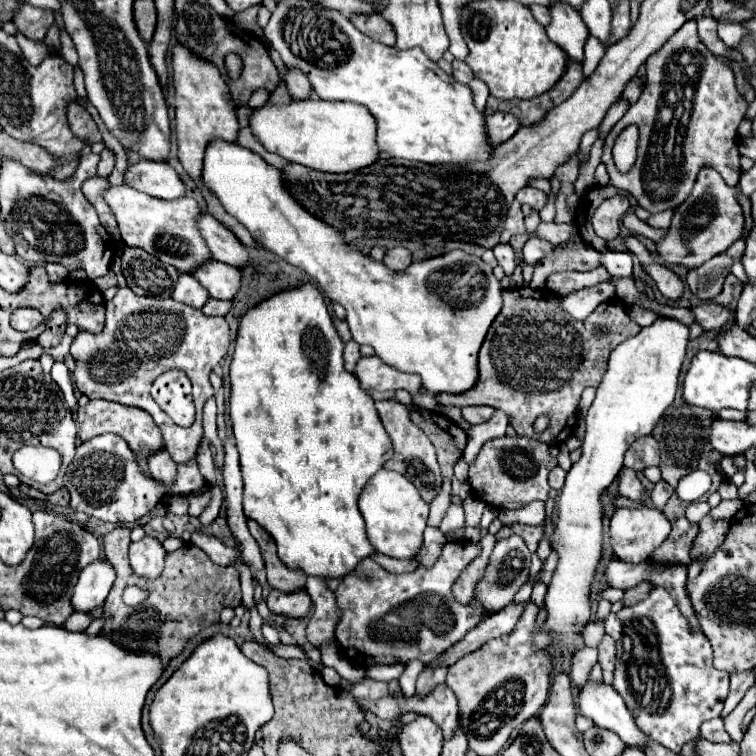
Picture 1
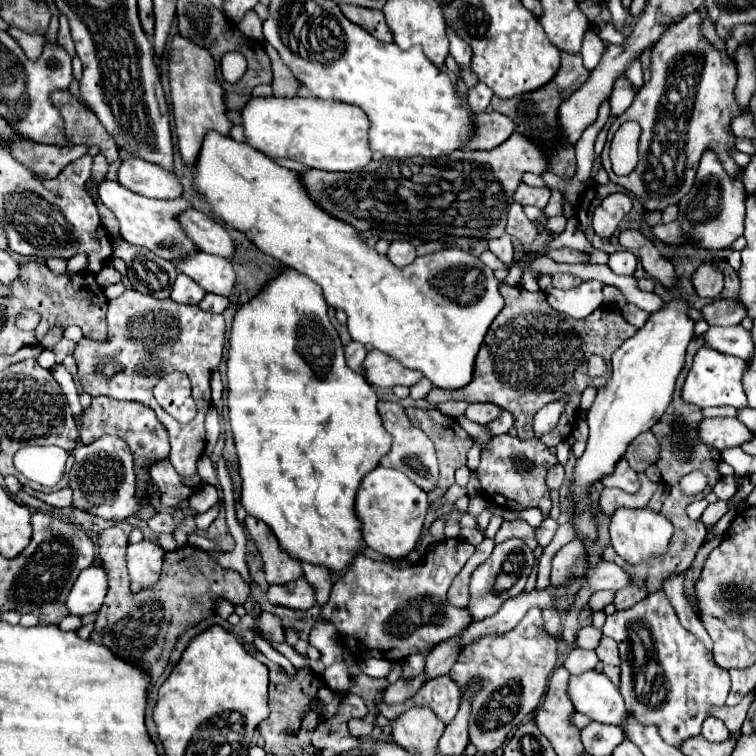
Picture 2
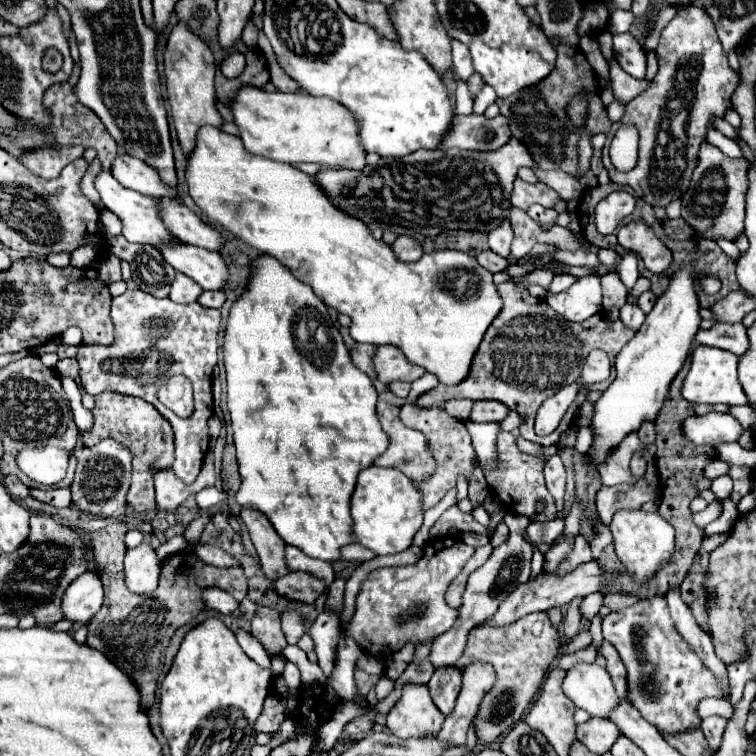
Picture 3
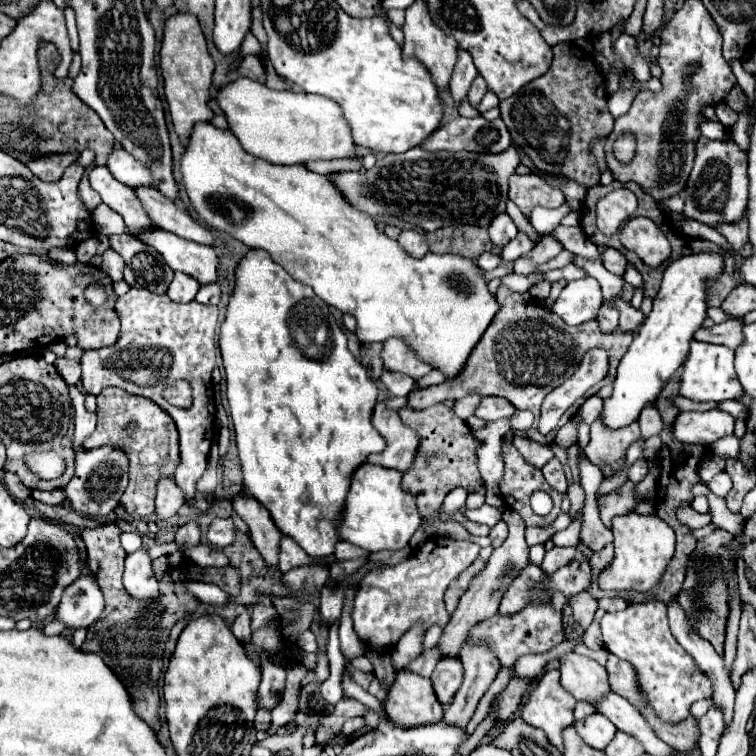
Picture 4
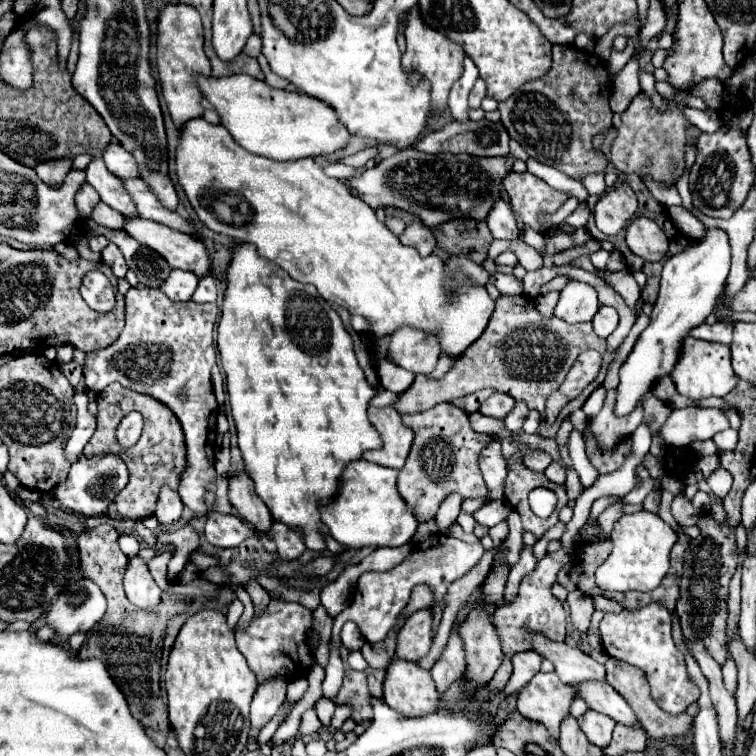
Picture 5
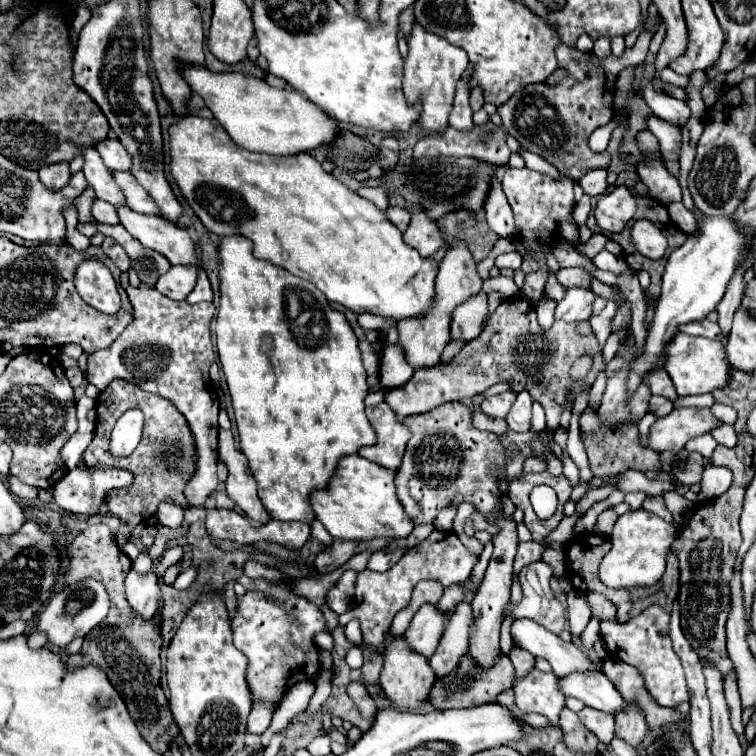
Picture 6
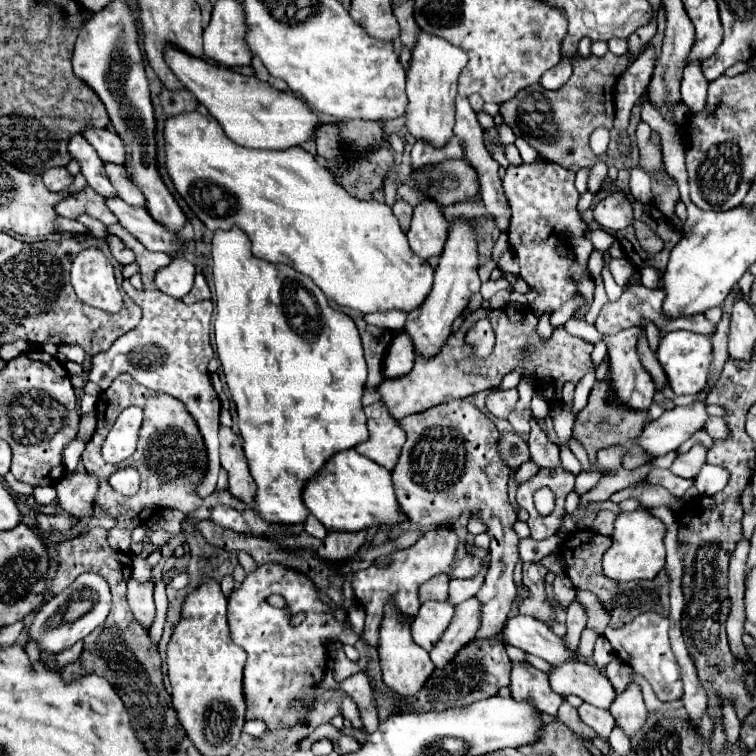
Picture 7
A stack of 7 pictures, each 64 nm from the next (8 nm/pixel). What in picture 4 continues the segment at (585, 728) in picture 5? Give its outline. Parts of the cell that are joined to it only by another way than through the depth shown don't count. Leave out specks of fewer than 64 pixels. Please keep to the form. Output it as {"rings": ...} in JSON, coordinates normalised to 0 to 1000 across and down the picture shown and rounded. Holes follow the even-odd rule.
{"rings":[[[786,942],[778,950],[765,952],[759,963],[767,971],[767,976],[786,992],[799,992],[815,971],[815,960],[794,942]]]}

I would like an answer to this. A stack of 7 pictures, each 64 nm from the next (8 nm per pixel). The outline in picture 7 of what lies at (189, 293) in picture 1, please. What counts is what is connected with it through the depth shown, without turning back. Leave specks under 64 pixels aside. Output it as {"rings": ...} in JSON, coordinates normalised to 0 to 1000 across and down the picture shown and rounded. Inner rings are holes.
{"rings":[[[230,341],[222,354],[214,354],[206,362],[204,376],[217,389],[238,397],[251,386],[254,376],[257,376],[257,362],[259,362],[259,354],[249,344]]]}

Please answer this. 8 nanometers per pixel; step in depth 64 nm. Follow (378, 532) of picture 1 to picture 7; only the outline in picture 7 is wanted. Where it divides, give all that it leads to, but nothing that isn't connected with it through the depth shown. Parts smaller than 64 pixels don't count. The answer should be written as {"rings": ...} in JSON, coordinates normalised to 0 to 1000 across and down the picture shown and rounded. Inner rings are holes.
{"rings":[[[471,595],[447,598],[431,619],[410,635],[402,646],[402,667],[431,696],[434,704],[476,704],[492,696],[526,698],[537,690],[537,683],[526,669],[516,622],[476,603]]]}

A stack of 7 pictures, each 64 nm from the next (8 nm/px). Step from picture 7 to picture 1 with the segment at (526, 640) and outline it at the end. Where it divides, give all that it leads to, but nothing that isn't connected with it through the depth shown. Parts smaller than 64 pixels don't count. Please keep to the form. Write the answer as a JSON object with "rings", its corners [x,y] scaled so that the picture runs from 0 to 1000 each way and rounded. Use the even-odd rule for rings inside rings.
{"rings":[[[780,905],[765,915],[765,939],[788,960],[812,968],[828,987],[852,992],[857,974],[841,960],[823,921],[807,905]]]}

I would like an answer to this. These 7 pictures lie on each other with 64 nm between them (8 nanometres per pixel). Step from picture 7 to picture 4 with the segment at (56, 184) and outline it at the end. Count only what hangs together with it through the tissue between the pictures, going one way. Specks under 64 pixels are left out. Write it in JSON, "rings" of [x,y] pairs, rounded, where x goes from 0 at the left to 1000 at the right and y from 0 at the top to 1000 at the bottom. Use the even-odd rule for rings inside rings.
{"rings":[[[103,198],[85,201],[85,204],[61,204],[61,206],[53,206],[53,209],[42,212],[42,214],[37,214],[37,222],[53,238],[74,241],[85,230],[85,222],[90,222],[90,217],[103,212],[103,206],[106,206]]]}

